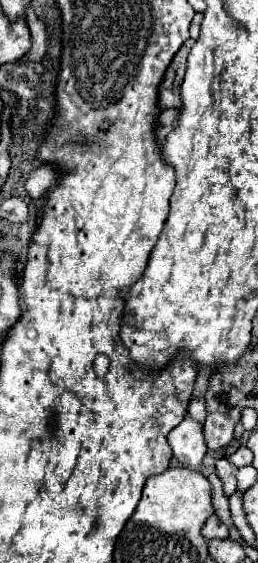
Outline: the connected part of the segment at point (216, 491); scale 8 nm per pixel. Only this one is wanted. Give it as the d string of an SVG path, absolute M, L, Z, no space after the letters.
M211 474L209 476L209 482L211 482L211 500L213 500L213 508L215 508L215 514L227 522L229 526L229 536L235 538L239 542L239 532L231 520L231 512L229 512L229 498L223 494L223 488L221 488L221 480L217 478L217 474Z

